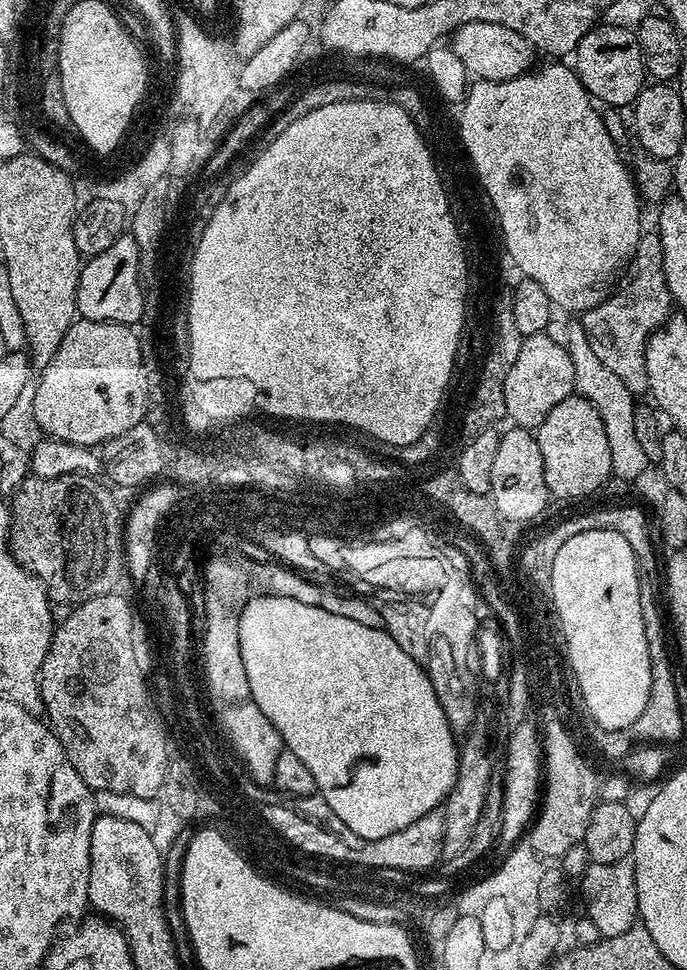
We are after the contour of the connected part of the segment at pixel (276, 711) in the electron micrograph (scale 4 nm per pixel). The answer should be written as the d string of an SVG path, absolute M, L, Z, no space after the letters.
M254 596L240 612L237 638L242 654L242 666L246 666L246 678L249 680L253 703L278 730L283 740L283 747L296 754L302 766L310 770L318 792L327 804L327 811L337 815L346 826L354 830L354 833L366 841L386 838L386 834L394 834L410 826L410 822L422 818L427 812L437 811L448 799L449 792L457 782L456 771L460 761L457 737L446 720L442 706L439 705L427 671L421 667L417 659L408 656L400 645L394 642L394 638L388 631L384 628L362 626L361 623L352 622L349 618L327 613L316 605L306 605L294 598Z

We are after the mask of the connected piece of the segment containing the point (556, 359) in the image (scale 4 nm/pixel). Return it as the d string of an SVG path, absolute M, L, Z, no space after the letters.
M544 332L523 337L518 358L515 359L505 376L505 414L507 419L517 428L535 430L540 427L546 414L550 414L550 410L554 410L554 406L558 406L558 402L562 402L575 392L574 362L570 362L568 349L558 346L558 342L553 342Z

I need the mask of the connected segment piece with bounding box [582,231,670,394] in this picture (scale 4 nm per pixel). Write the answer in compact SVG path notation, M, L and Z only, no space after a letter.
M645 231L641 235L636 255L627 265L623 280L624 285L621 288L619 285L601 304L583 313L582 323L586 330L586 338L590 338L590 347L594 349L594 354L598 354L602 366L618 374L618 378L626 382L626 390L630 390L633 394L640 392L644 394L648 392L646 374L648 339L656 329L662 327L670 315L662 242L655 231Z

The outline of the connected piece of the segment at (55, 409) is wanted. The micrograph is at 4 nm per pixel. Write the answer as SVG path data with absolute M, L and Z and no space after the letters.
M77 319L70 330L66 330L66 338L62 338L58 354L54 354L54 358L50 358L48 365L39 373L40 381L39 376L35 381L32 416L44 431L43 435L66 443L79 441L83 444L116 435L116 432L124 431L135 423L141 409L140 365L144 356L140 344L139 335L129 325Z

